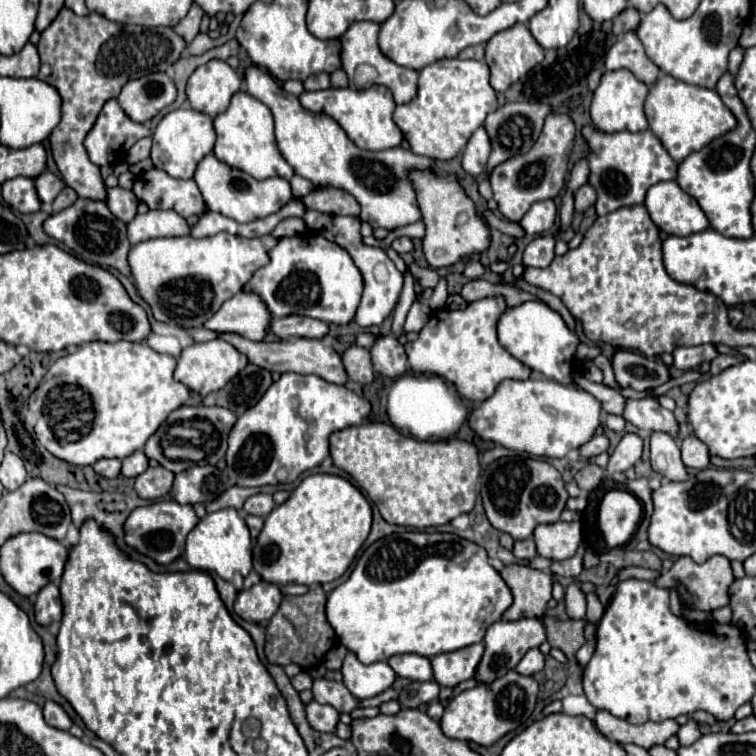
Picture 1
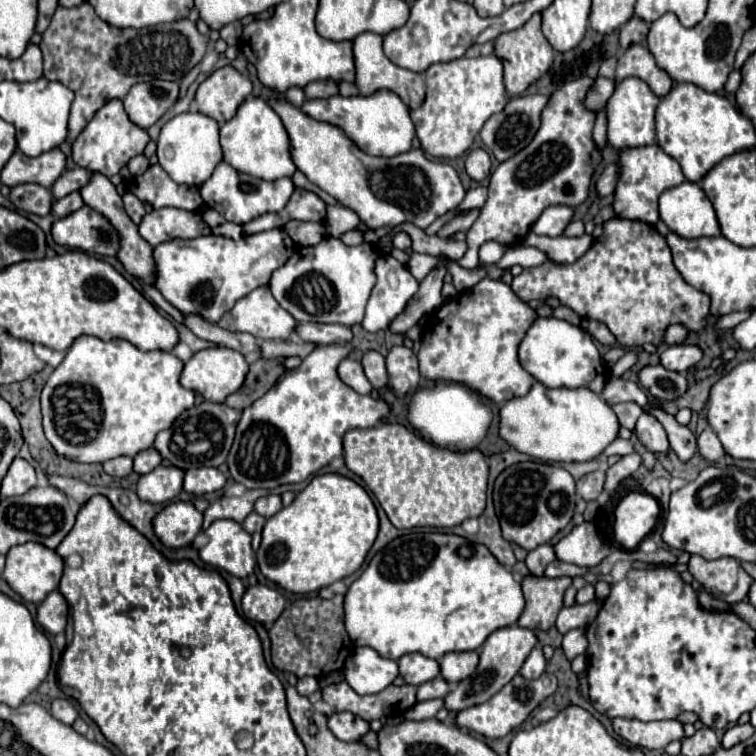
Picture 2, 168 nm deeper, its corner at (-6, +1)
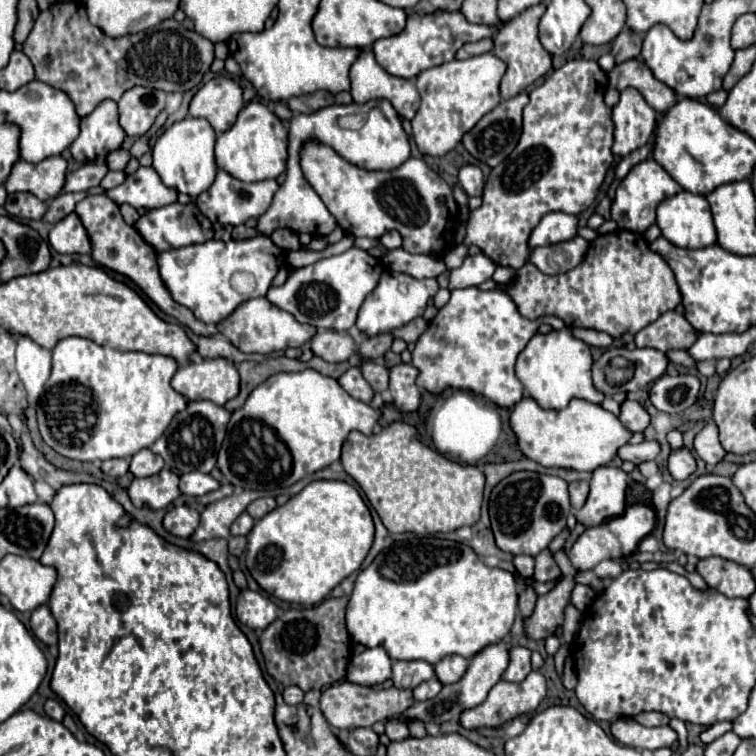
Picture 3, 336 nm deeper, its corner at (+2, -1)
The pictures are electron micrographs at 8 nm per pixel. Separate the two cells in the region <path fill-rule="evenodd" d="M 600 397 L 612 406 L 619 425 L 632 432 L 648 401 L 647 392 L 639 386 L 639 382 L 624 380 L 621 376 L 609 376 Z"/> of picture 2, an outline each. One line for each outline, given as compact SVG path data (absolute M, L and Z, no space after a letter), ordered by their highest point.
M609 376L601 390L600 397L611 406L634 402L645 407L648 401L647 392L639 386L639 382L624 380L621 376Z
M634 402L616 404L612 406L612 410L616 414L619 425L632 432L635 430L636 422L638 422L640 415L645 412L643 406L639 406L639 404Z

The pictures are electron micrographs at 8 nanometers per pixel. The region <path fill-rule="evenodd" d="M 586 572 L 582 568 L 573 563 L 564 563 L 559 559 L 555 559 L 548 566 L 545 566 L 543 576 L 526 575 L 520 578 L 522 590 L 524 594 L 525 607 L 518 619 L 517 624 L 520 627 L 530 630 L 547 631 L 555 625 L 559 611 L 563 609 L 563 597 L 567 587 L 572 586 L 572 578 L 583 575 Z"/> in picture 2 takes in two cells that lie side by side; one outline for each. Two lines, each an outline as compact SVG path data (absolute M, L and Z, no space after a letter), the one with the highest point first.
M555 559L552 563L549 563L548 566L545 566L543 576L551 578L563 576L575 578L583 575L585 572L585 568L574 565L573 563L564 563L564 561Z
M530 574L520 578L520 582L525 607L517 624L530 630L549 630L555 625L558 613L563 609L564 592L572 586L572 578Z

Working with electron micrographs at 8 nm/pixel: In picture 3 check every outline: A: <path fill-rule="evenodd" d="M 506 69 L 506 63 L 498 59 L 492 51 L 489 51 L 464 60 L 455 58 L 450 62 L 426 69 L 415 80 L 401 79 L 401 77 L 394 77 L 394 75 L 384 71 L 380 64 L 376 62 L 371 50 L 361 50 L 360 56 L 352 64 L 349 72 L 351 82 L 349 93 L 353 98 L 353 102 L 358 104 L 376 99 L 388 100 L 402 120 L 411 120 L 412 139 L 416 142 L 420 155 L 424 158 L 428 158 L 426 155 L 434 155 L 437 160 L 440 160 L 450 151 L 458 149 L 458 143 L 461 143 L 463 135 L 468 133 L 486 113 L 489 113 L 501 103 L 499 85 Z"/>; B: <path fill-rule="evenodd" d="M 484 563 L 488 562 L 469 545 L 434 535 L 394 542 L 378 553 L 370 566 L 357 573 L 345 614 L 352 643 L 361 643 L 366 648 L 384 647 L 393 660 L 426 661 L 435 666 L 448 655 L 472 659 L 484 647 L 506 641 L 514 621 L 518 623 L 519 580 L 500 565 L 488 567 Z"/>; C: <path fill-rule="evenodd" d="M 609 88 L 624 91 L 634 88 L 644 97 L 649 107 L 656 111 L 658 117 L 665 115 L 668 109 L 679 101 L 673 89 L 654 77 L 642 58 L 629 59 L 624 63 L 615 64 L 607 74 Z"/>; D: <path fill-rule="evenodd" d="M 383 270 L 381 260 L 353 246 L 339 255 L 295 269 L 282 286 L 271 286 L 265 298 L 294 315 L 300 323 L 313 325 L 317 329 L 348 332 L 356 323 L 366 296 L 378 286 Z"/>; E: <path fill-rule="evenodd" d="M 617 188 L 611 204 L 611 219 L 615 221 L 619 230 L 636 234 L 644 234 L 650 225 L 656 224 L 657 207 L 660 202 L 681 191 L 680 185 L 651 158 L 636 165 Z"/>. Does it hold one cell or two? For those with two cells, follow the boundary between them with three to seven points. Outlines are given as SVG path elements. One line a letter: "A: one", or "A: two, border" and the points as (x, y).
A: two, border (414, 80), (413, 83), (419, 95), (419, 106), (411, 120)
B: one
C: one
D: one
E: one

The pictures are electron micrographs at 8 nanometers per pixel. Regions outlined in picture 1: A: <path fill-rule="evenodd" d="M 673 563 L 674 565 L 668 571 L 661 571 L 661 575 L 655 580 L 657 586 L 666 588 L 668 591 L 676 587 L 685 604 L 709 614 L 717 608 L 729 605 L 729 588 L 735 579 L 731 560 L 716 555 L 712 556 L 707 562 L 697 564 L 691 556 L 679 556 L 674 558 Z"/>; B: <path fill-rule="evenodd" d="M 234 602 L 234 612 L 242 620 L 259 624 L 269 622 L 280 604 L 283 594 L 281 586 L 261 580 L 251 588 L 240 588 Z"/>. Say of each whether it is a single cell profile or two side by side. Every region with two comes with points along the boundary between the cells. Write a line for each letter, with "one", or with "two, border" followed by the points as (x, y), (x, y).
A: one
B: one

